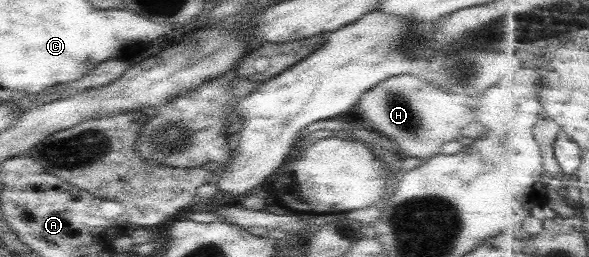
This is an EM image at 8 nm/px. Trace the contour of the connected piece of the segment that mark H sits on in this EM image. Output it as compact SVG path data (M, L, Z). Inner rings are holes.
M411 74L387 78L367 90L357 101L359 114L371 122L375 132L395 138L393 146L399 146L403 154L427 160L439 152L439 146L459 138L461 128L473 122L473 108L455 100L446 90L431 86Z

